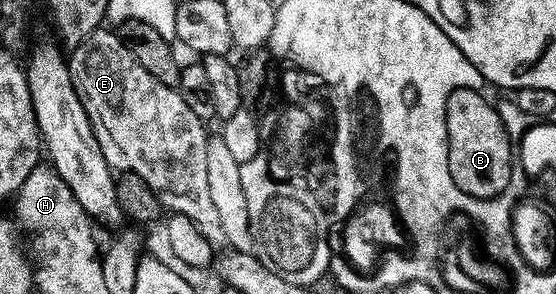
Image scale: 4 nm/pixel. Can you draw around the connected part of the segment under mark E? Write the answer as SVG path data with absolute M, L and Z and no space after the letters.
M99 27L90 37L84 37L79 44L72 46L67 57L71 83L83 111L89 116L89 123L101 154L105 156L109 168L139 175L145 180L147 187L155 191L162 206L169 213L187 215L203 231L203 235L214 247L225 245L223 227L219 227L219 215L211 203L211 190L207 184L207 143L205 134L206 122L196 117L194 111L187 107L178 90L171 85L159 83L123 47L116 32Z

